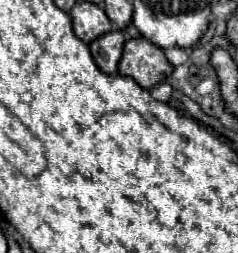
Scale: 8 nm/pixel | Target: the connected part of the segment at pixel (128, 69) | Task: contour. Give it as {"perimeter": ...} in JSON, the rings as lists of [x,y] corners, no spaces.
{"perimeter":[[[146,37],[126,41],[124,55],[120,59],[120,73],[132,77],[140,87],[150,89],[162,83],[174,67],[166,59],[158,45],[152,45]]]}

